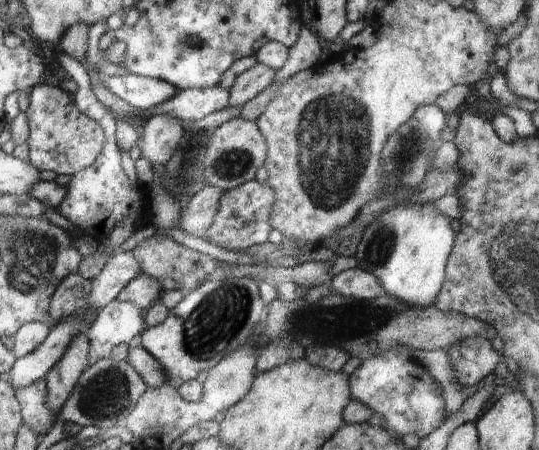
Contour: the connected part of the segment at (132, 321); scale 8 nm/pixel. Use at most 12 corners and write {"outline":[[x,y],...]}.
{"outline":[[112,300],[85,335],[88,364],[109,358],[117,344],[137,342],[145,310]]}

